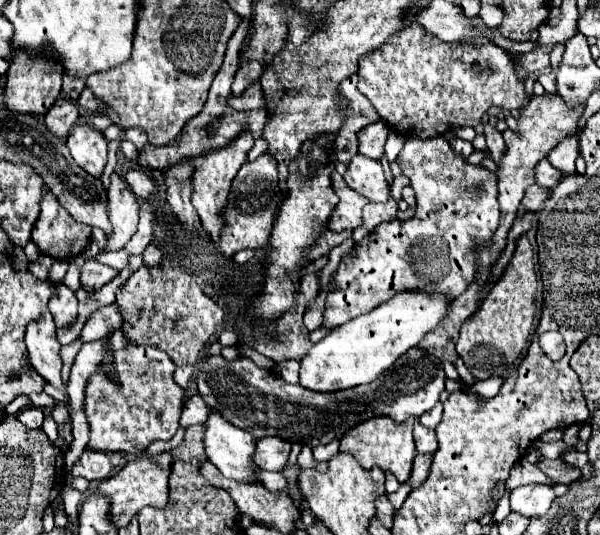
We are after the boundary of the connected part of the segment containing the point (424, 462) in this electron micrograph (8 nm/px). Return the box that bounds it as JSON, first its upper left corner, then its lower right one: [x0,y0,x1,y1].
[408,454,432,488]

